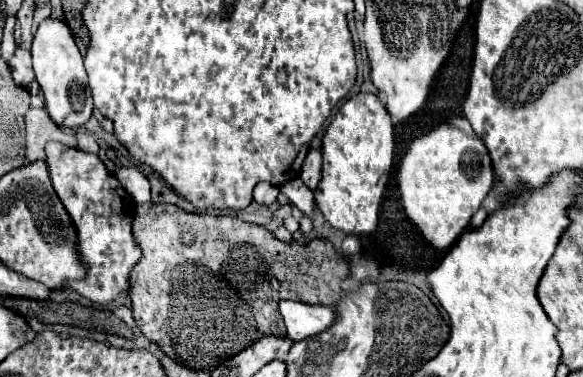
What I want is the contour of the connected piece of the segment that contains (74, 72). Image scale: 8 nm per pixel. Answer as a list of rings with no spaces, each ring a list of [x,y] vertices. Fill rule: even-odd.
[[[46,17],[32,41],[32,67],[36,81],[46,99],[46,111],[56,125],[80,127],[92,115],[92,93],[88,87],[88,75],[82,65],[82,55],[74,41],[70,27],[56,17]]]

